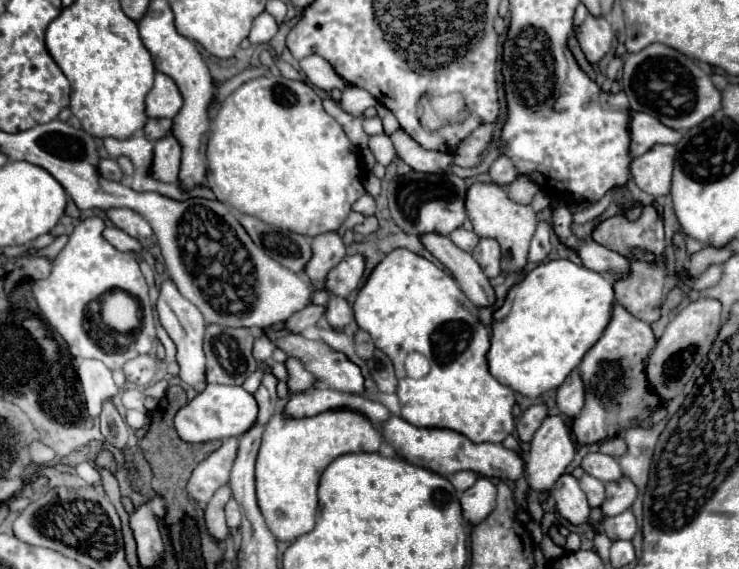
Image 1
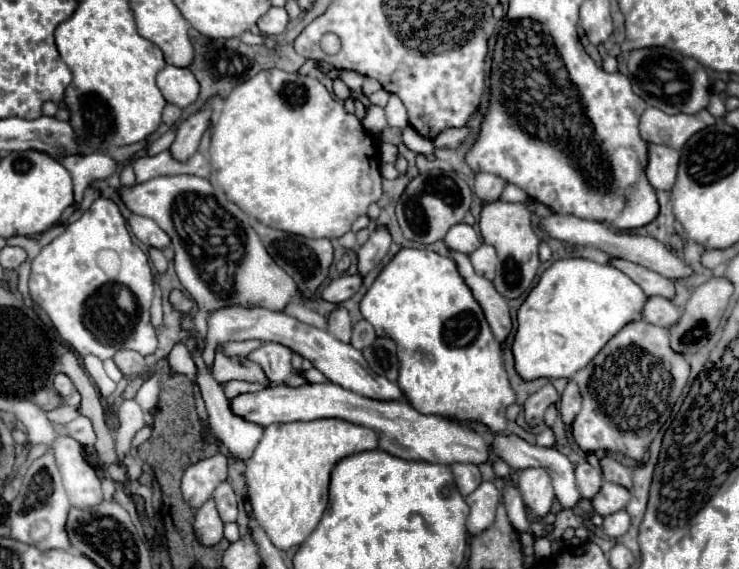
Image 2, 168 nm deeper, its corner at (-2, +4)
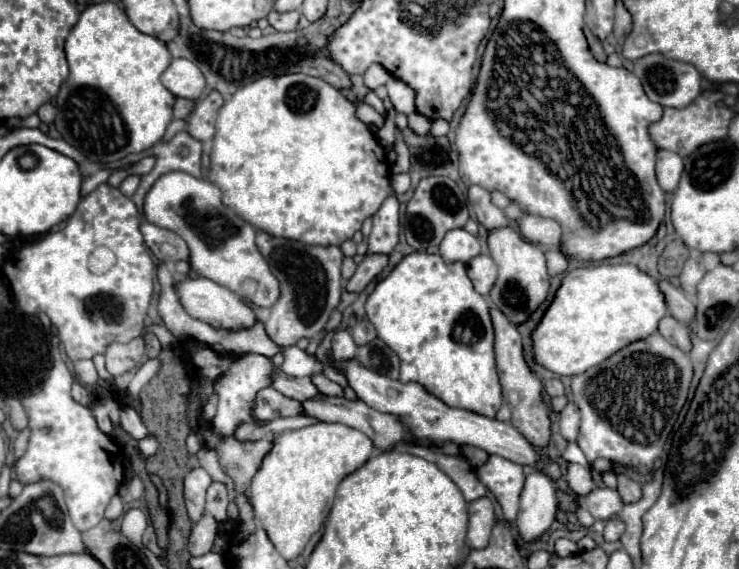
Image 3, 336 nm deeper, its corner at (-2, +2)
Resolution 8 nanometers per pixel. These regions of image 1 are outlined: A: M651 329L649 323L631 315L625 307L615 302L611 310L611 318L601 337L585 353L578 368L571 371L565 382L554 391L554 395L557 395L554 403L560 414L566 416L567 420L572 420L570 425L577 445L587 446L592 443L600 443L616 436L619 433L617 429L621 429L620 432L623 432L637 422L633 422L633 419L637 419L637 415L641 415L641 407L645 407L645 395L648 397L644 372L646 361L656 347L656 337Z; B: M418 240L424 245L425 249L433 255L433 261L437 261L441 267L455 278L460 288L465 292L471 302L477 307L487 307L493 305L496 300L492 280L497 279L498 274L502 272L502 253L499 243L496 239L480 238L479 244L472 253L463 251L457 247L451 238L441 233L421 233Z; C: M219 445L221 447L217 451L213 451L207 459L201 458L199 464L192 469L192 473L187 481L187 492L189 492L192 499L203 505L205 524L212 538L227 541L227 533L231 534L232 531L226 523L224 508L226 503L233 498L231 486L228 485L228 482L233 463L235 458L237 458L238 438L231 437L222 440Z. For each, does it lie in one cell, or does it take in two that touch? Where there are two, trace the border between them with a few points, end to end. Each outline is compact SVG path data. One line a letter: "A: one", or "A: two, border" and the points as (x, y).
A: two, border (578, 368), (584, 387), (584, 402), (582, 408), (572, 420)
B: two, border (472, 253), (472, 257), (480, 269), (491, 280)
C: two, border (227, 484), (223, 484), (203, 505)

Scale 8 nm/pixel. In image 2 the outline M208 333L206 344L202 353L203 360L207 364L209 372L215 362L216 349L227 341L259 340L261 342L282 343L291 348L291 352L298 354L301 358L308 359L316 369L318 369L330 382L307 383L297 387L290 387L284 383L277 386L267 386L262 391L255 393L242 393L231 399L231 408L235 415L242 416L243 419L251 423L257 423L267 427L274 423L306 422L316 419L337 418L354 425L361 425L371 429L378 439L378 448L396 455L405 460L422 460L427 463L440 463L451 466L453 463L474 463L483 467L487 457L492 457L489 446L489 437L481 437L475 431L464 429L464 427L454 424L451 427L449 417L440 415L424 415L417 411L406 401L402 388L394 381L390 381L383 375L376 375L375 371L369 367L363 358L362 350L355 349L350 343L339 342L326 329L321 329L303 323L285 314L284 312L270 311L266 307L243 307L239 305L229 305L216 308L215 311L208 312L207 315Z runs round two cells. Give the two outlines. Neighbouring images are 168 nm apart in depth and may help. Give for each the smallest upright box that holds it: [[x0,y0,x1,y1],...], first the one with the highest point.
[[202,305,406,402],[231,382,492,467]]

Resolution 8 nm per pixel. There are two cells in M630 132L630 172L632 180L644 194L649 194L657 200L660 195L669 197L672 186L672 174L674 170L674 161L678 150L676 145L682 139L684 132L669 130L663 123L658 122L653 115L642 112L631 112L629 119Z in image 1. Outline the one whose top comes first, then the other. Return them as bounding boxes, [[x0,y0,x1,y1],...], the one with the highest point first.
[[629,112,684,156],[630,144,677,200]]

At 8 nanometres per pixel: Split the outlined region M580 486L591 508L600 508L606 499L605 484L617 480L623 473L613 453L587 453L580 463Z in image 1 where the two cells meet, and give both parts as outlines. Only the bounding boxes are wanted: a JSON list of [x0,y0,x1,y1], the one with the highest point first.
[[579,453,623,484],[579,473,606,508]]

